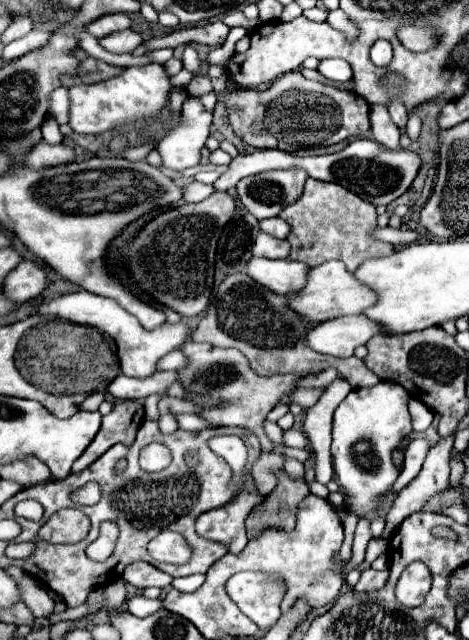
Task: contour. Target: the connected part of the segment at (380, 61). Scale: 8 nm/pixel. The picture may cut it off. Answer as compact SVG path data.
M377 40L371 48L371 60L379 68L387 68L391 62L391 44L387 40Z

